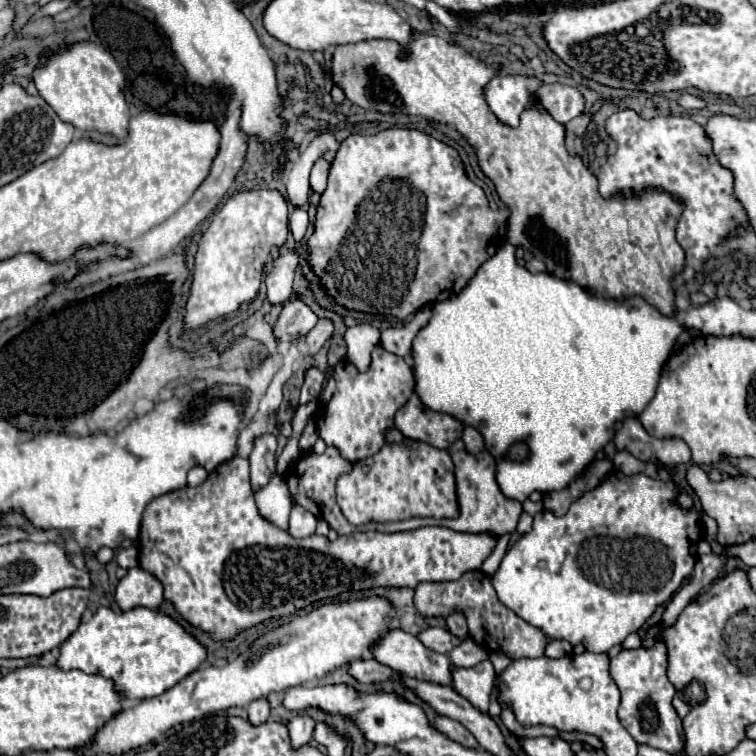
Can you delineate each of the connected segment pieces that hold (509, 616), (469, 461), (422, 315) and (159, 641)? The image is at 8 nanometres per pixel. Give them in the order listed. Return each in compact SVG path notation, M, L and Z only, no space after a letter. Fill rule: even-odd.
M482 570L466 572L458 580L450 582L422 582L416 586L416 596L414 604L422 616L448 616L454 610L460 610L468 618L468 628L470 628L470 638L484 646L488 652L504 652L510 658L538 658L544 654L546 640L542 638L542 632L528 622L524 622L516 612L506 608L498 596L496 590L490 582L490 578Z
M456 440L448 448L452 462L456 466L456 484L458 484L458 502L460 502L460 516L456 520L450 518L414 518L410 522L372 522L366 528L370 530L380 530L380 532L400 532L400 530L414 530L422 526L446 526L456 532L468 532L468 534L492 534L492 536L502 536L502 534L512 534L516 530L518 518L522 514L522 504L506 498L498 484L496 484L496 464L490 452L480 452L480 454L468 454L464 448L462 440Z
M426 306L424 310L416 312L412 316L410 322L406 322L404 326L400 328L386 328L382 332L382 340L380 340L380 346L396 356L408 356L410 354L410 348L412 348L412 340L414 336L418 334L418 330L422 326L426 326L428 318L430 318L430 306Z
M98 608L92 620L78 626L78 630L62 644L56 666L112 678L126 698L152 698L196 672L206 658L206 646L168 614L150 608L132 608L128 612Z

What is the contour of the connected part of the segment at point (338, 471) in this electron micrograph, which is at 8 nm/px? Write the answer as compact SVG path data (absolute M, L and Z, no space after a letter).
M328 446L326 452L320 456L318 454L302 456L300 462L296 462L294 468L286 472L286 484L290 488L292 502L304 506L306 510L316 514L318 518L324 518L330 524L330 528L334 528L340 536L364 530L364 526L354 526L348 522L336 522L336 516L334 516L334 484L336 484L336 478L350 472L350 468L352 468L352 464L348 460L344 460L338 450L334 446Z

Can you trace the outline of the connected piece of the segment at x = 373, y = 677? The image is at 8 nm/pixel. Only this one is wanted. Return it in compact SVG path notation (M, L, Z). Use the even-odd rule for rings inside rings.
M366 658L366 660L354 660L350 664L350 674L360 680L360 682L382 682L382 680L388 680L392 678L392 668L372 660L372 658Z

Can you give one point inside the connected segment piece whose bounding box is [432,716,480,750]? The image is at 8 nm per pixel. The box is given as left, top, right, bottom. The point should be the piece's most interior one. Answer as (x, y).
(452, 729)

